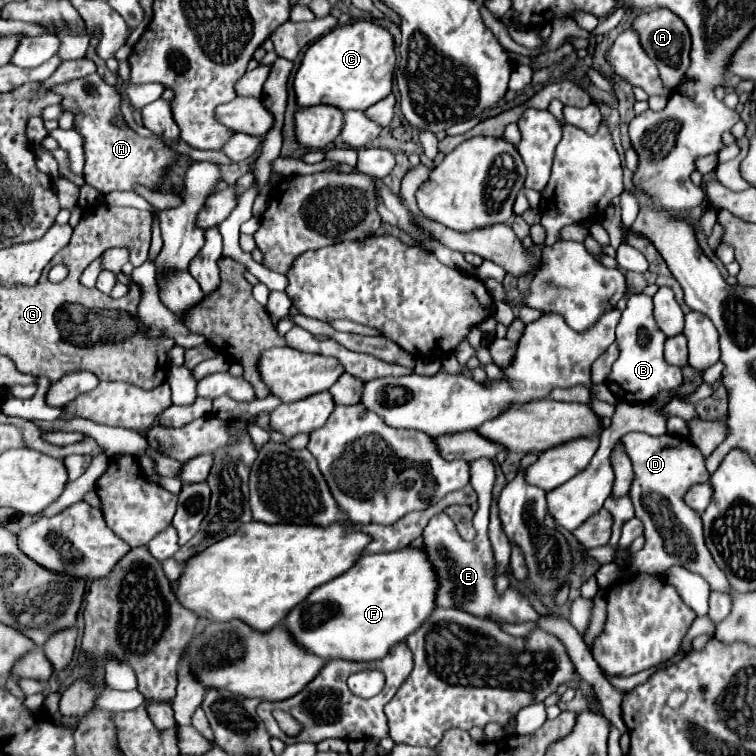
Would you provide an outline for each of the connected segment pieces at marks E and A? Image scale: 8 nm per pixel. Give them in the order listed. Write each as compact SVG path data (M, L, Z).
M480 457L470 463L470 485L478 493L478 513L476 513L476 539L464 541L454 521L446 515L434 515L428 525L428 545L426 555L432 561L432 567L436 569L436 607L456 607L460 611L468 611L476 617L484 617L490 621L506 621L506 623L524 623L524 621L538 621L538 613L528 601L524 593L520 593L516 587L508 587L504 593L496 591L496 561L492 553L492 545L488 539L488 513L492 503L492 487L496 481L494 463L488 457Z
M656 9L656 11L644 11L636 15L636 19L632 21L632 29L638 33L642 49L656 63L664 85L668 85L670 89L676 89L676 85L686 75L686 69L690 65L690 33L686 25L672 11Z

